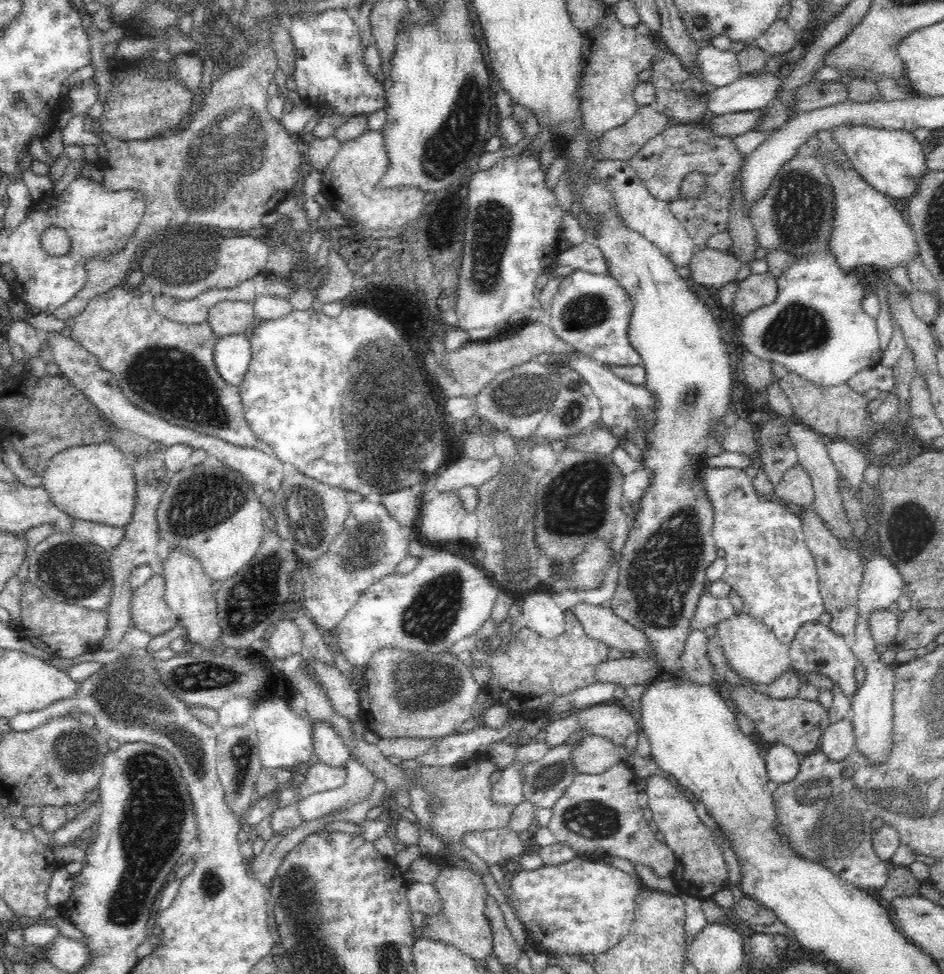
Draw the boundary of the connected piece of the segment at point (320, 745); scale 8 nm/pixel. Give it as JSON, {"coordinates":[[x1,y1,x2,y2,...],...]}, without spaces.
{"coordinates":[[324,722,314,723,313,754,315,760,332,767,346,766,351,755,339,733]]}

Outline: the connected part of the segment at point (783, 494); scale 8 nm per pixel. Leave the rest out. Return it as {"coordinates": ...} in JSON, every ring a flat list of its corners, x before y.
{"coordinates":[[798,462,782,475,773,493,776,499,792,508,810,506,815,496,811,476]]}

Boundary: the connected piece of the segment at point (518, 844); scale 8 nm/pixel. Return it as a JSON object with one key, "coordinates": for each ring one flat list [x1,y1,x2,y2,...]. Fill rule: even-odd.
{"coordinates":[[507,826,504,828,474,831,464,836,464,844,487,864,504,866,511,860,520,860,530,849,530,845,518,837]]}

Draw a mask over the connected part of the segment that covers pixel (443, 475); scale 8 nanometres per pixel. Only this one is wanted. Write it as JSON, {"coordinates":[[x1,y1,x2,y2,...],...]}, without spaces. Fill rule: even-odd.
{"coordinates":[[496,455,486,461,470,460,468,463,464,459,459,459,454,464,442,466,436,472,436,476,432,476,430,484,436,492,448,492,462,486,477,487,501,472,502,464,503,459]]}

